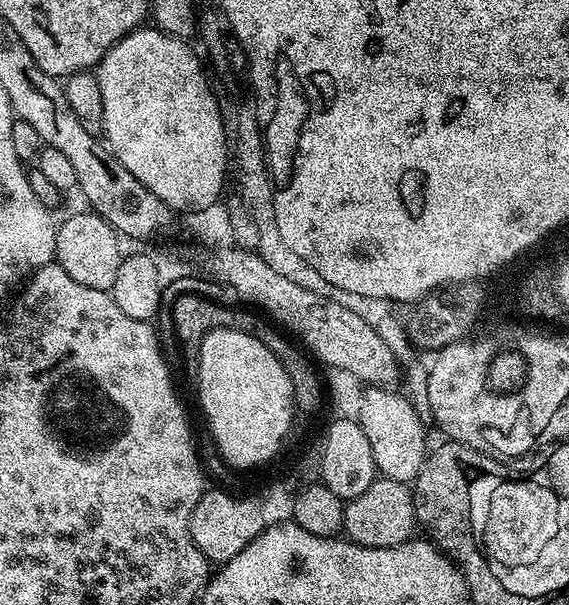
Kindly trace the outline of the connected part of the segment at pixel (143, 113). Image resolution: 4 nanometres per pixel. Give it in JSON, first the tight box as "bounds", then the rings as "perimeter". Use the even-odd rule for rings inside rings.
{"bounds":[95,28,227,212],"perimeter":[[[158,28],[133,30],[126,38],[119,40],[109,49],[107,56],[103,56],[100,66],[96,67],[95,70],[99,92],[103,96],[103,138],[109,150],[117,157],[119,164],[123,164],[123,168],[127,168],[127,172],[131,172],[131,176],[135,176],[135,180],[139,180],[139,184],[143,184],[151,192],[155,192],[155,196],[159,196],[159,200],[166,202],[169,209],[174,212],[205,210],[217,206],[219,202],[217,197],[220,196],[221,189],[225,186],[225,146],[227,146],[227,139],[223,132],[223,120],[220,118],[217,100],[210,86],[210,79],[207,75],[205,76],[205,70],[201,67],[200,60],[193,55],[193,50],[189,46],[191,45],[188,41],[173,38]]]}

